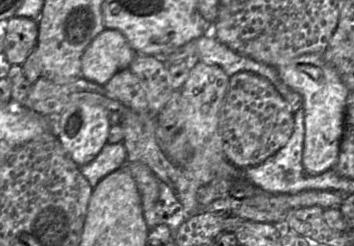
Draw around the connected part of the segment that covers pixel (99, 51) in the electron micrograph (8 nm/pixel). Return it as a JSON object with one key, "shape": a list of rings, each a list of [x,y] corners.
{"shape":[[[105,28],[81,57],[82,77],[105,85],[117,72],[129,68],[135,53],[119,30]]]}

